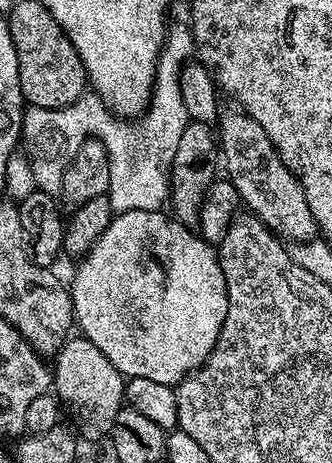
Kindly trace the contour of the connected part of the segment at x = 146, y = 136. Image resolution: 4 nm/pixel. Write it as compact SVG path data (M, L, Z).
M173 20L166 26L163 49L159 56L158 75L139 125L131 127L126 120L113 116L109 129L100 135L107 151L111 178L106 197L113 211L160 210L170 196L169 178L181 134L190 120L180 91L180 68L188 62L195 47L192 26L185 20Z

